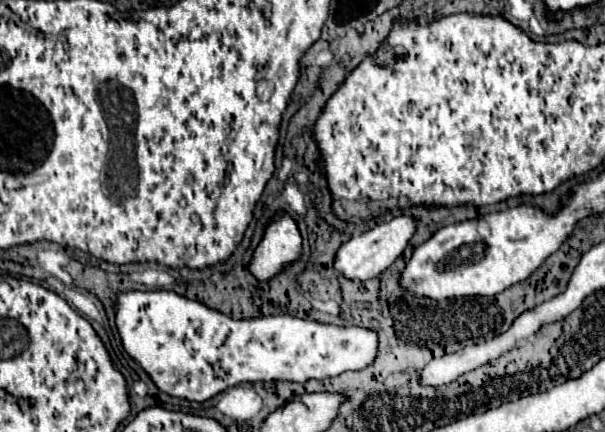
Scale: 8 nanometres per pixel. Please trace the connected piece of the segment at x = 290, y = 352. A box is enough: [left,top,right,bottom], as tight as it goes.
[115,290,377,402]

